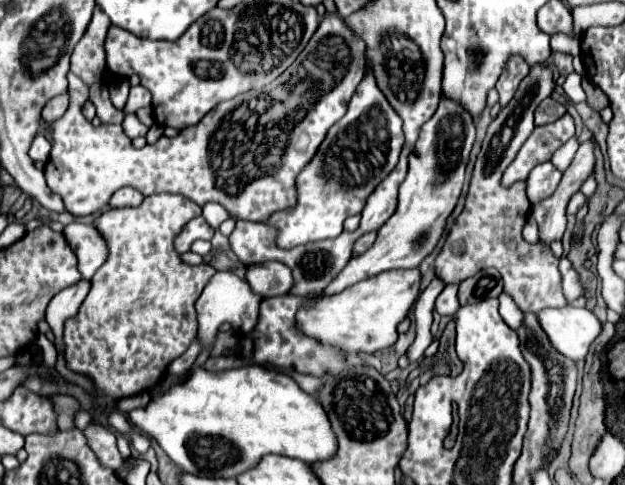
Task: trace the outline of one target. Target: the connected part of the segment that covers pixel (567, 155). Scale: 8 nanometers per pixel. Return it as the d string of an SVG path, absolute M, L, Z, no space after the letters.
M573 137L573 139L567 141L561 149L557 149L557 151L553 153L553 157L551 157L553 167L559 169L559 171L565 171L565 169L571 165L571 161L573 161L573 157L575 157L575 153L577 153L577 147L579 147L579 141L577 141L577 137Z

